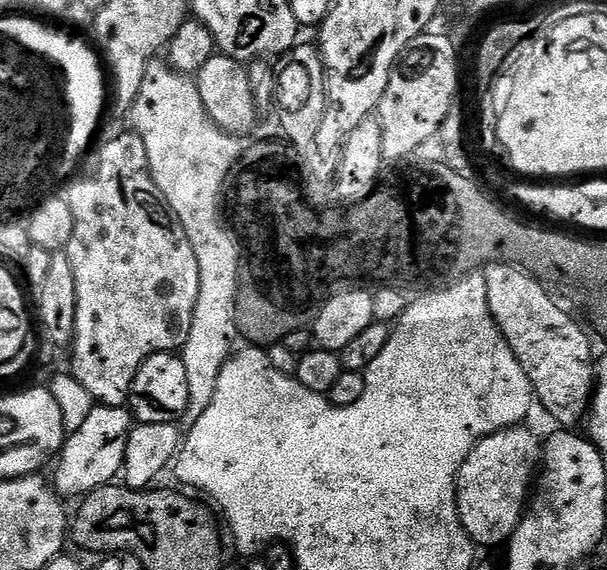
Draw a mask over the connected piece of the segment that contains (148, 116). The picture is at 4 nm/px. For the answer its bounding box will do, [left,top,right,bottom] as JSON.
[130,63,242,429]

